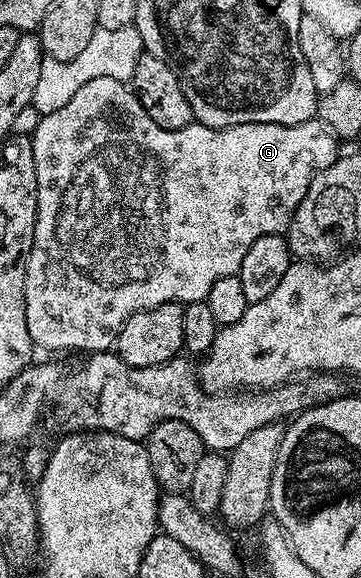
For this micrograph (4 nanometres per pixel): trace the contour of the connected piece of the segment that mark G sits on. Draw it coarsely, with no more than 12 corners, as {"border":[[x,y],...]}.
{"border":[[110,76],[30,134],[26,328],[111,351],[283,235],[337,137],[167,130]]}

